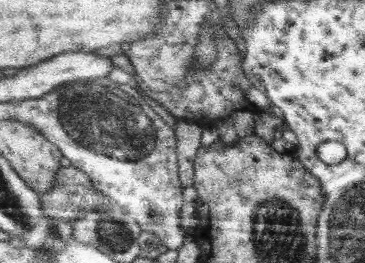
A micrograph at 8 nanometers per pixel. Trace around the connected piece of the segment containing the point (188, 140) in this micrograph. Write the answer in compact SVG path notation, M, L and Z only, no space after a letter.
M176 118L176 137L178 137L178 165L180 165L180 183L182 187L190 187L194 184L194 162L202 135L202 127L196 123L188 123L187 120Z

